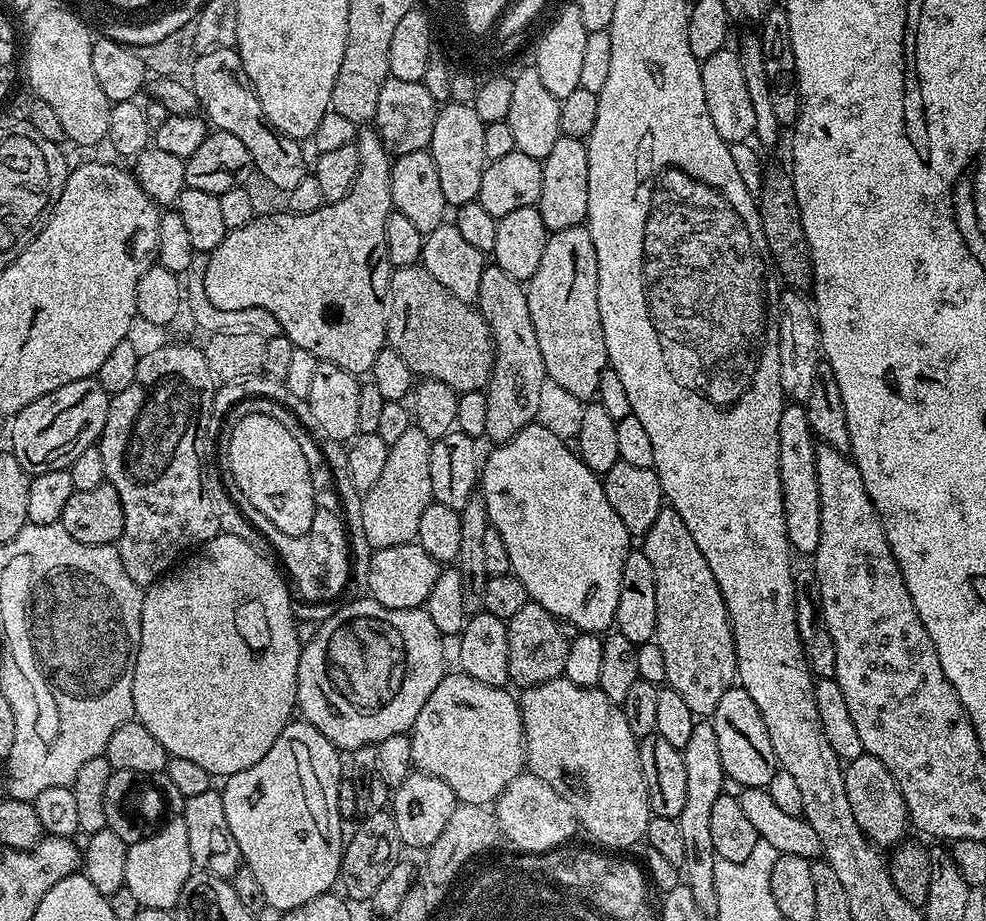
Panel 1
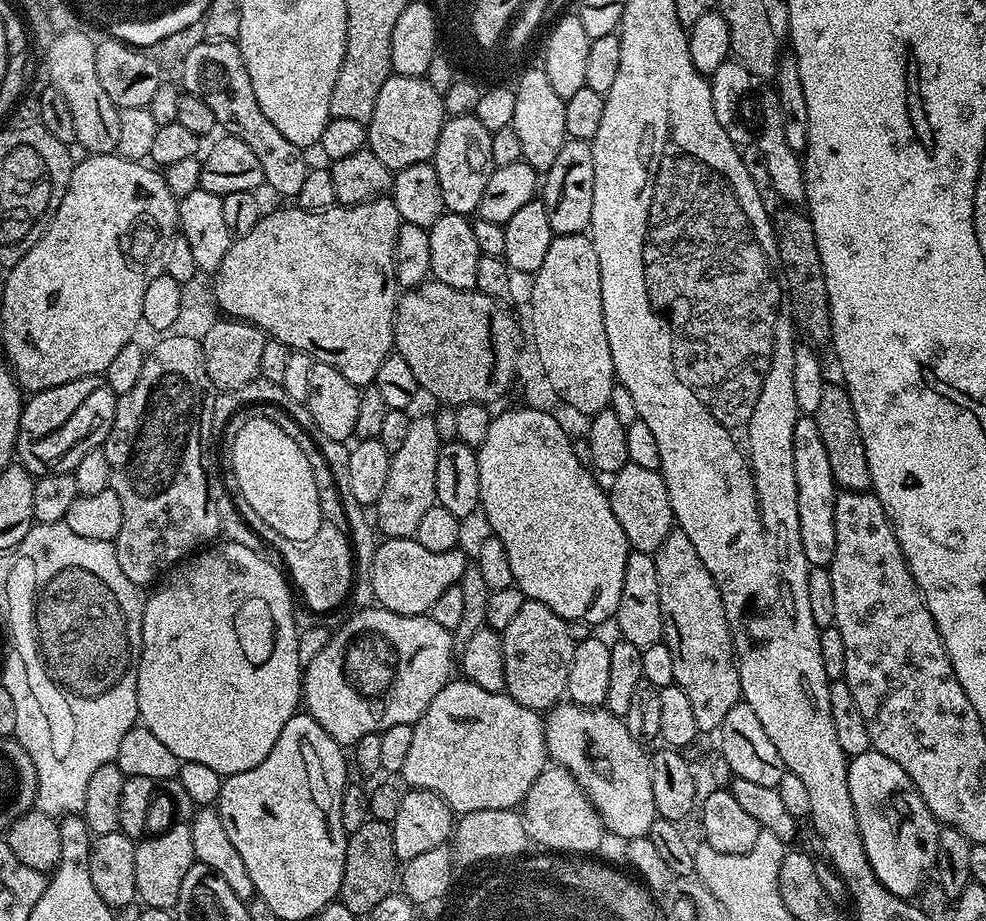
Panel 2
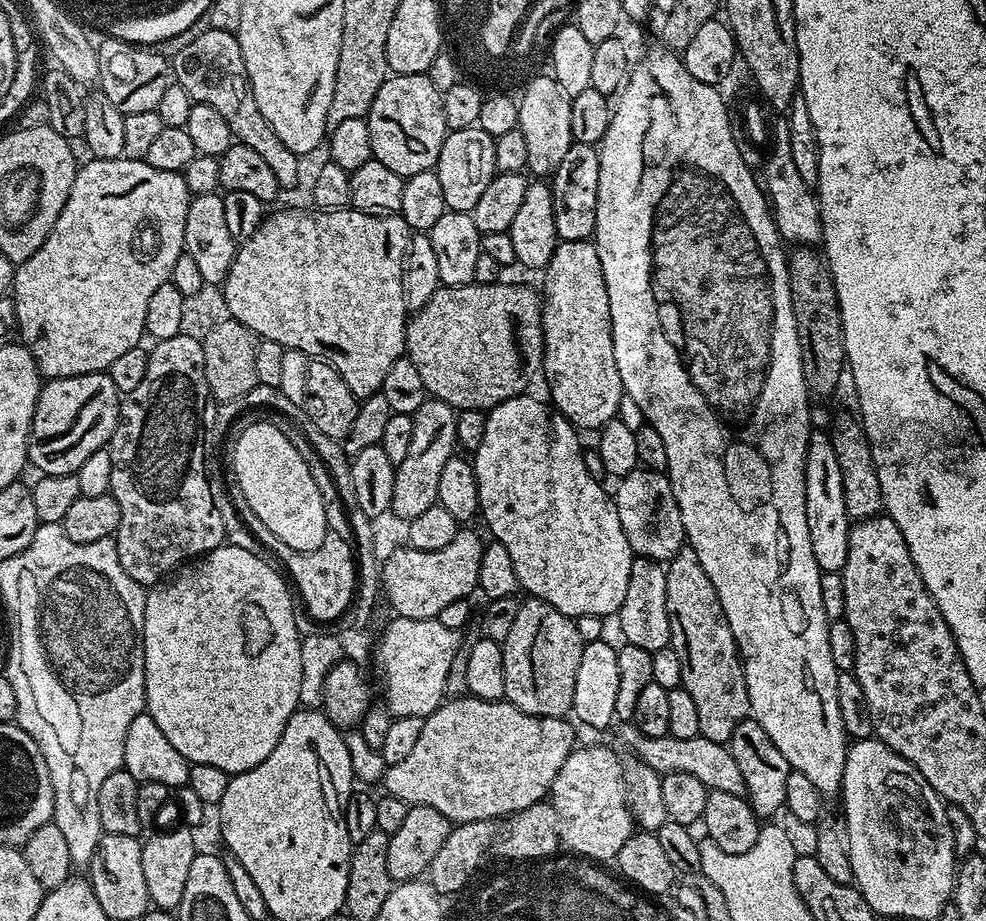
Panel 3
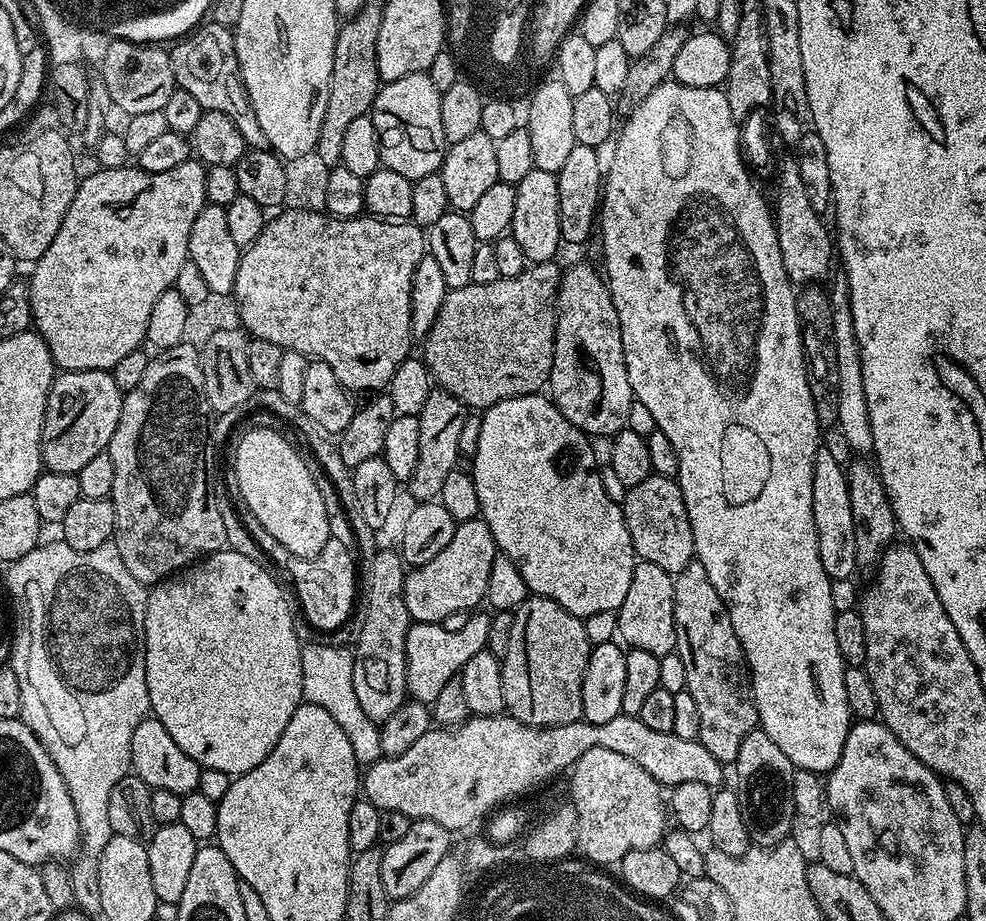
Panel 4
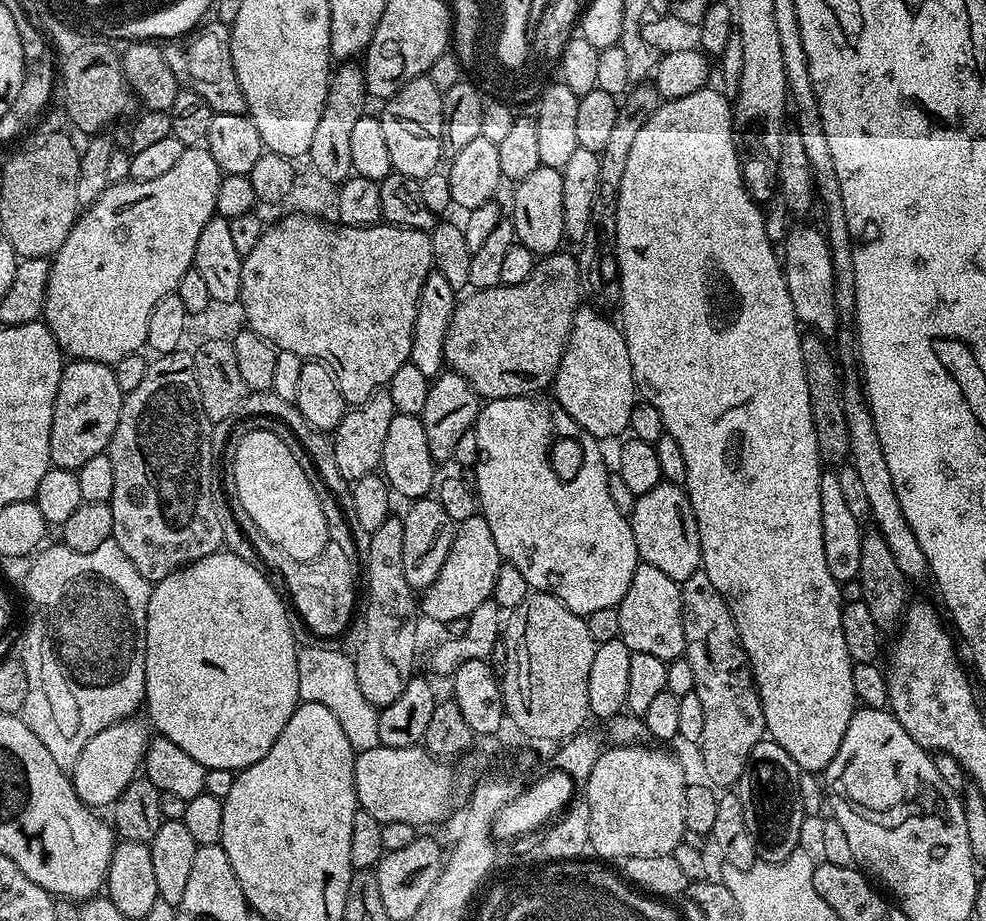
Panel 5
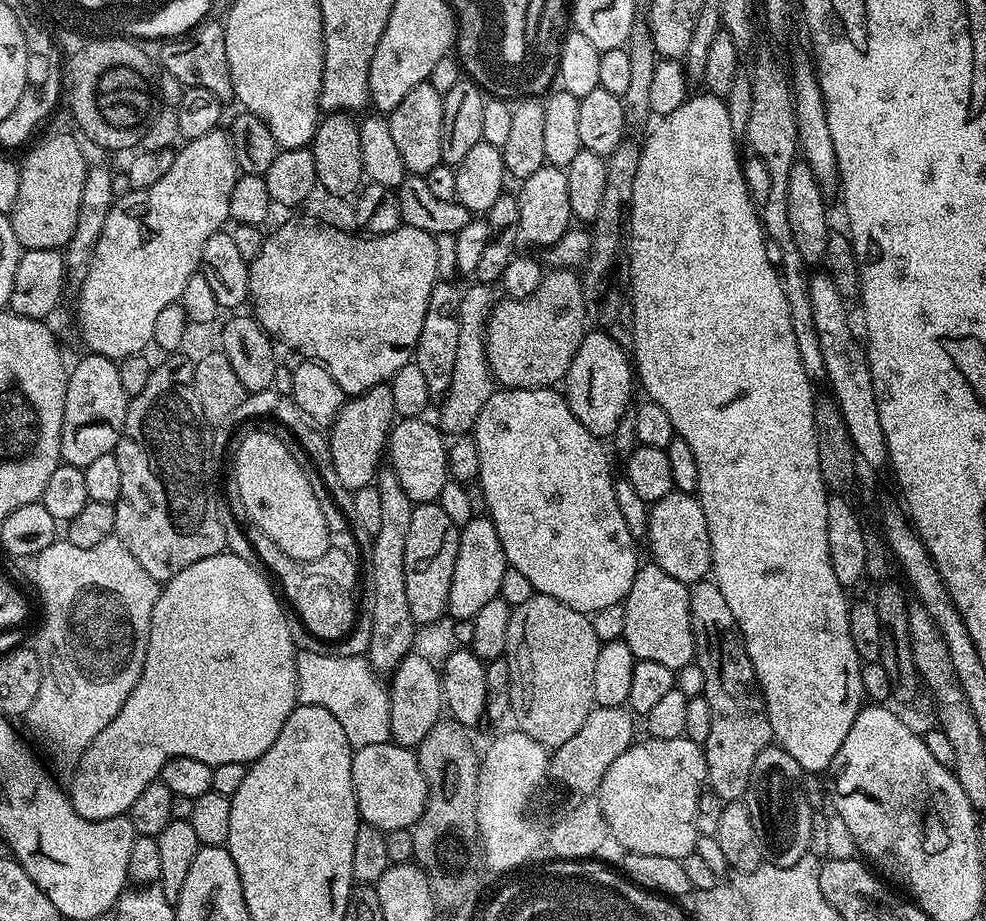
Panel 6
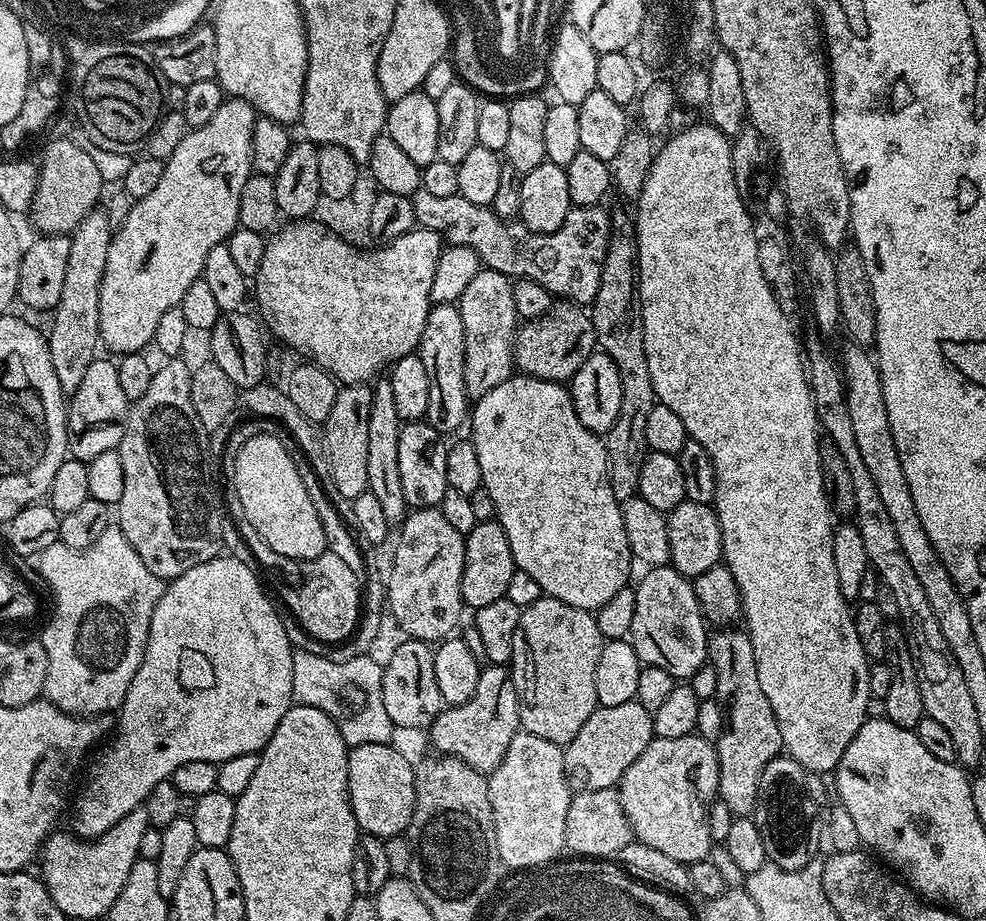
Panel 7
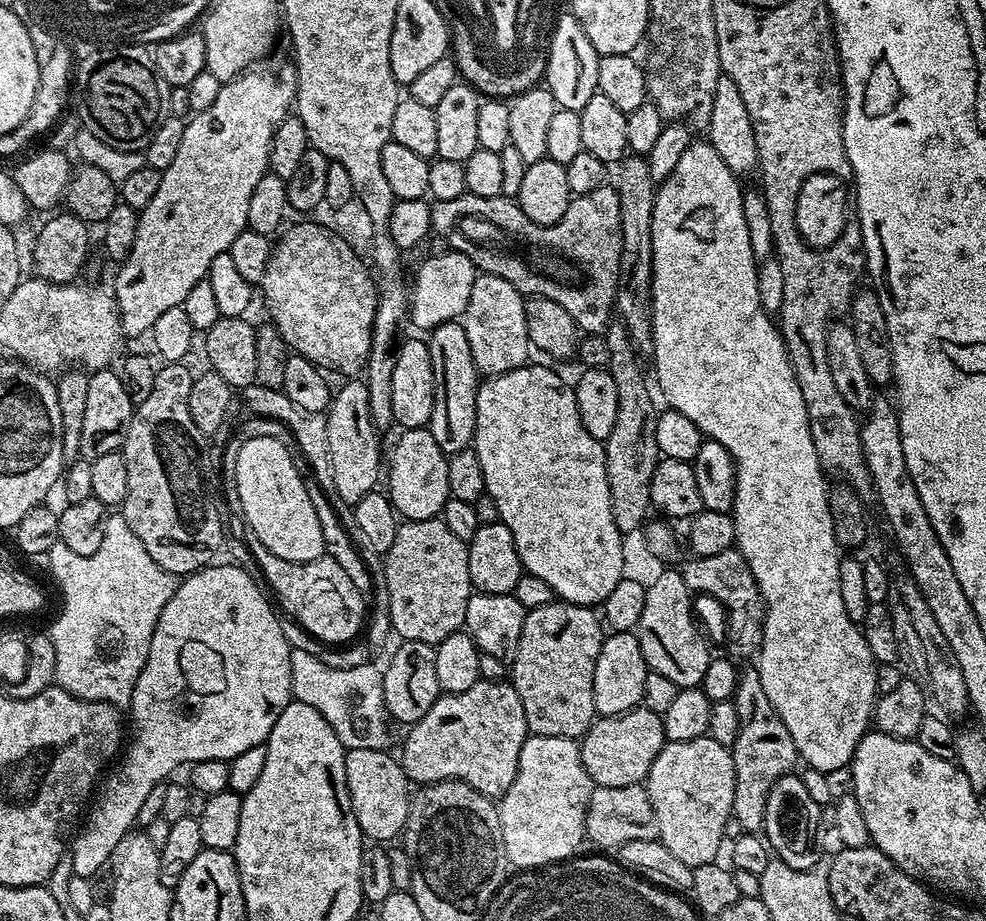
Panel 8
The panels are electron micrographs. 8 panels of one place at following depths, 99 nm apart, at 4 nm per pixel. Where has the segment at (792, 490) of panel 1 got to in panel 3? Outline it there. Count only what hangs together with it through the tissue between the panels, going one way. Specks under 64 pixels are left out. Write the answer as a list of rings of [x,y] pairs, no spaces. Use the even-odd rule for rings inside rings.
[[[814,430],[806,446],[806,526],[810,526],[810,546],[814,549],[814,562],[818,562],[821,573],[843,573],[846,554],[850,554],[850,517],[842,494],[838,454],[834,454],[831,435],[824,430]]]

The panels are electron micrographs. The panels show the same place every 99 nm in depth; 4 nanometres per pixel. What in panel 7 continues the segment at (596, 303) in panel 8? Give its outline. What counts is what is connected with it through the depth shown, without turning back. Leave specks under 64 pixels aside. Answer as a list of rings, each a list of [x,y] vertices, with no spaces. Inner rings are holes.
[[[423,186],[412,195],[412,205],[419,227],[439,232],[449,245],[472,248],[487,267],[498,270],[503,276],[533,280],[546,286],[553,297],[581,306],[591,305],[594,294],[598,294],[598,281],[602,279],[602,264],[606,262],[612,233],[612,217],[607,207],[604,209],[600,204],[585,208],[573,206],[558,230],[538,234],[519,219],[503,220],[487,204],[466,202],[460,195],[438,198]]]

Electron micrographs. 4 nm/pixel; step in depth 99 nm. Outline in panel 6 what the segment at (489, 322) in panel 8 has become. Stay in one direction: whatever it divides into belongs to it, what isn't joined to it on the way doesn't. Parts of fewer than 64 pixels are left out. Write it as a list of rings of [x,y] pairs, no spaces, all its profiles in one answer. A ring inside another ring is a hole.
[[[472,282],[467,289],[463,289],[460,297],[460,325],[458,326],[458,354],[454,357],[454,370],[450,378],[450,390],[442,398],[444,404],[440,408],[440,420],[438,424],[449,437],[455,438],[461,434],[468,434],[476,427],[476,419],[482,410],[482,406],[489,400],[494,391],[492,371],[488,368],[488,359],[484,353],[484,330],[488,322],[488,316],[498,303],[498,296],[495,296],[493,285]]]

